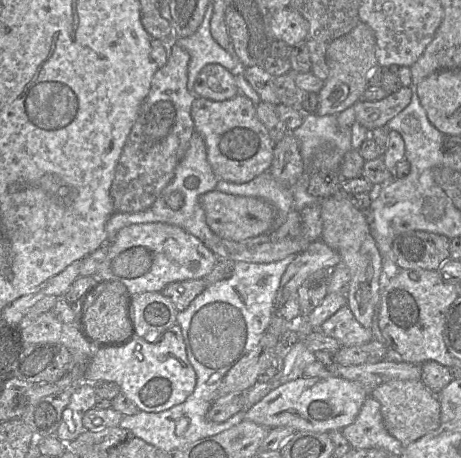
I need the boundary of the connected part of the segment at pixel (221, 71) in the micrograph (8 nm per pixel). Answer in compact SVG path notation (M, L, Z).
M220 64L204 66L194 82L194 95L213 101L232 99L239 92L236 74Z

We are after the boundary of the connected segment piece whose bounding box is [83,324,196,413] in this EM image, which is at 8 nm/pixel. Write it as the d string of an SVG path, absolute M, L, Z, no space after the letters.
M175 324L156 343L135 335L122 347L95 349L83 381L114 382L138 409L158 413L184 402L193 393L196 373L187 357L181 327Z

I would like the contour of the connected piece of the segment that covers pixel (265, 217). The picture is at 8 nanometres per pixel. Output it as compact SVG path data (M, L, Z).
M213 190L201 195L199 202L205 212L208 226L221 238L243 241L269 233L274 227L274 208L260 198L232 195Z

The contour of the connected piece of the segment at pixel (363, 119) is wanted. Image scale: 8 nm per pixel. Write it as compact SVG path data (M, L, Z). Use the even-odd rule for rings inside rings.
M402 86L379 101L361 99L353 105L355 121L369 131L386 126L387 123L403 111L411 102L412 87Z

